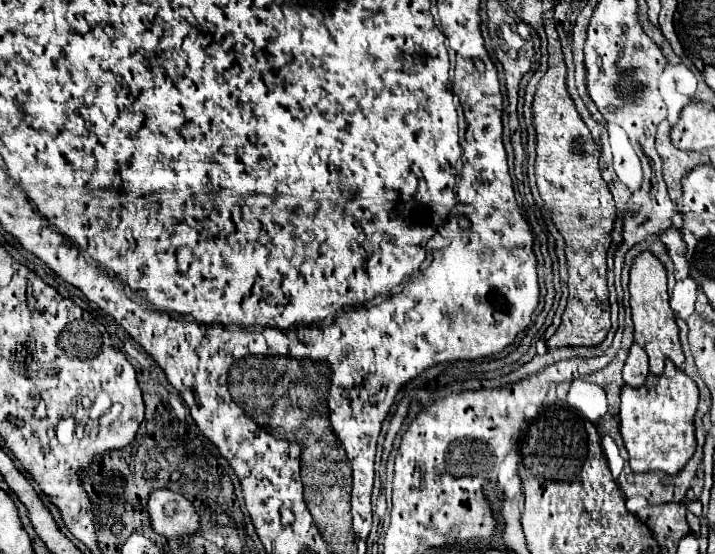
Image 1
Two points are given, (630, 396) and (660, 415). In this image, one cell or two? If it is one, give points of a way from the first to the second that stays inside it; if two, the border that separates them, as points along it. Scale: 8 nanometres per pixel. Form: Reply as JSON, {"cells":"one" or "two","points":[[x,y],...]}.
{"cells":"one","points":[[645,410]]}

